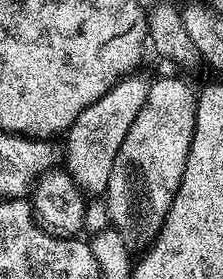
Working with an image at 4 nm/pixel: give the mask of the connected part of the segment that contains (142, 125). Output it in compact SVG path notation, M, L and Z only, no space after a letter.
M164 77L155 79L151 83L148 98L140 114L136 114L136 122L132 122L132 130L128 130L128 138L124 138L124 146L120 146L120 154L116 154L116 162L112 162L112 178L108 178L108 186L104 193L106 212L110 215L109 223L116 230L120 230L120 234L128 242L142 240L145 236L153 237L172 206L174 195L182 181L192 134L196 126L197 105L195 89L190 89L182 78Z

